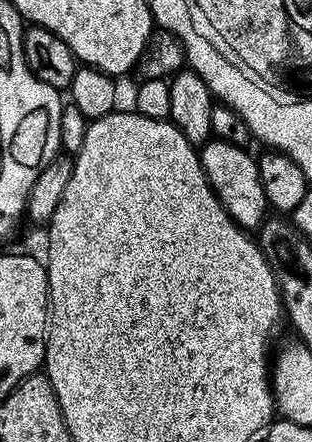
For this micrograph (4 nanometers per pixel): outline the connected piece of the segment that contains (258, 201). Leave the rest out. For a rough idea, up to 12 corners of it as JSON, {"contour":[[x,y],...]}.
{"contour":[[219,137],[199,150],[205,179],[242,228],[267,217],[258,159]]}

